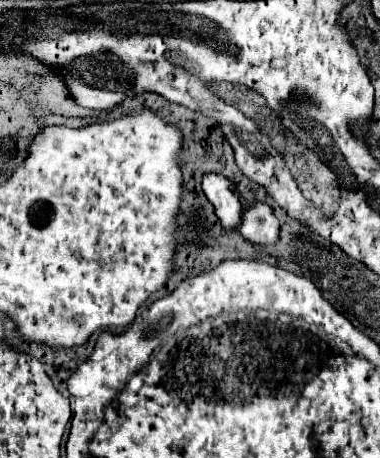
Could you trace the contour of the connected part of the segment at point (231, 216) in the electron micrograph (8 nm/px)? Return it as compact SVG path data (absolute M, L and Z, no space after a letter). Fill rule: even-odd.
M205 175L203 177L203 193L213 203L215 215L219 217L223 229L237 229L243 217L243 203L239 199L235 183L231 183L223 175Z

